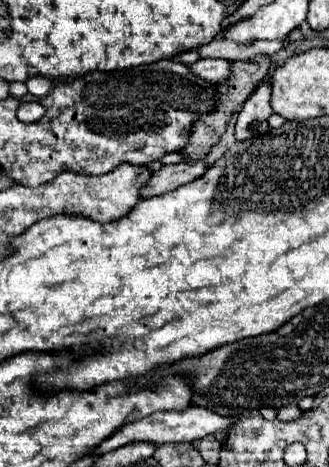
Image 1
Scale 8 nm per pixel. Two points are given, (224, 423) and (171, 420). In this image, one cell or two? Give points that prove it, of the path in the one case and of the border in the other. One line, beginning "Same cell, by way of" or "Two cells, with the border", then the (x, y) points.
Same cell, by way of (186, 419)

